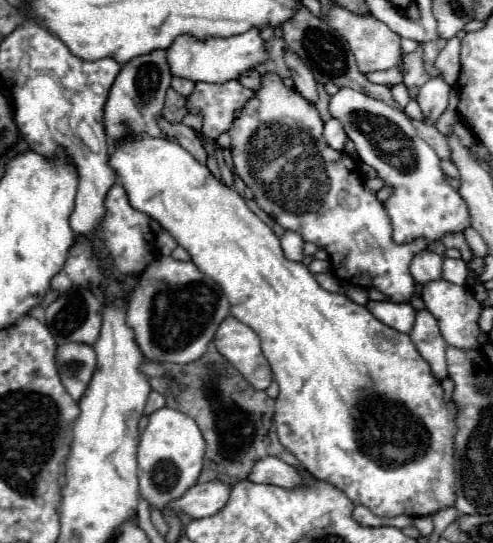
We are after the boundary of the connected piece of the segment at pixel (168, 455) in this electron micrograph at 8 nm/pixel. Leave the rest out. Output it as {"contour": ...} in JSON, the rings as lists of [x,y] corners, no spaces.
{"contour":[[[163,407],[149,417],[149,425],[141,433],[137,447],[137,477],[141,497],[155,509],[165,511],[173,499],[179,499],[189,487],[197,483],[203,467],[205,439],[193,419],[185,413]]]}

